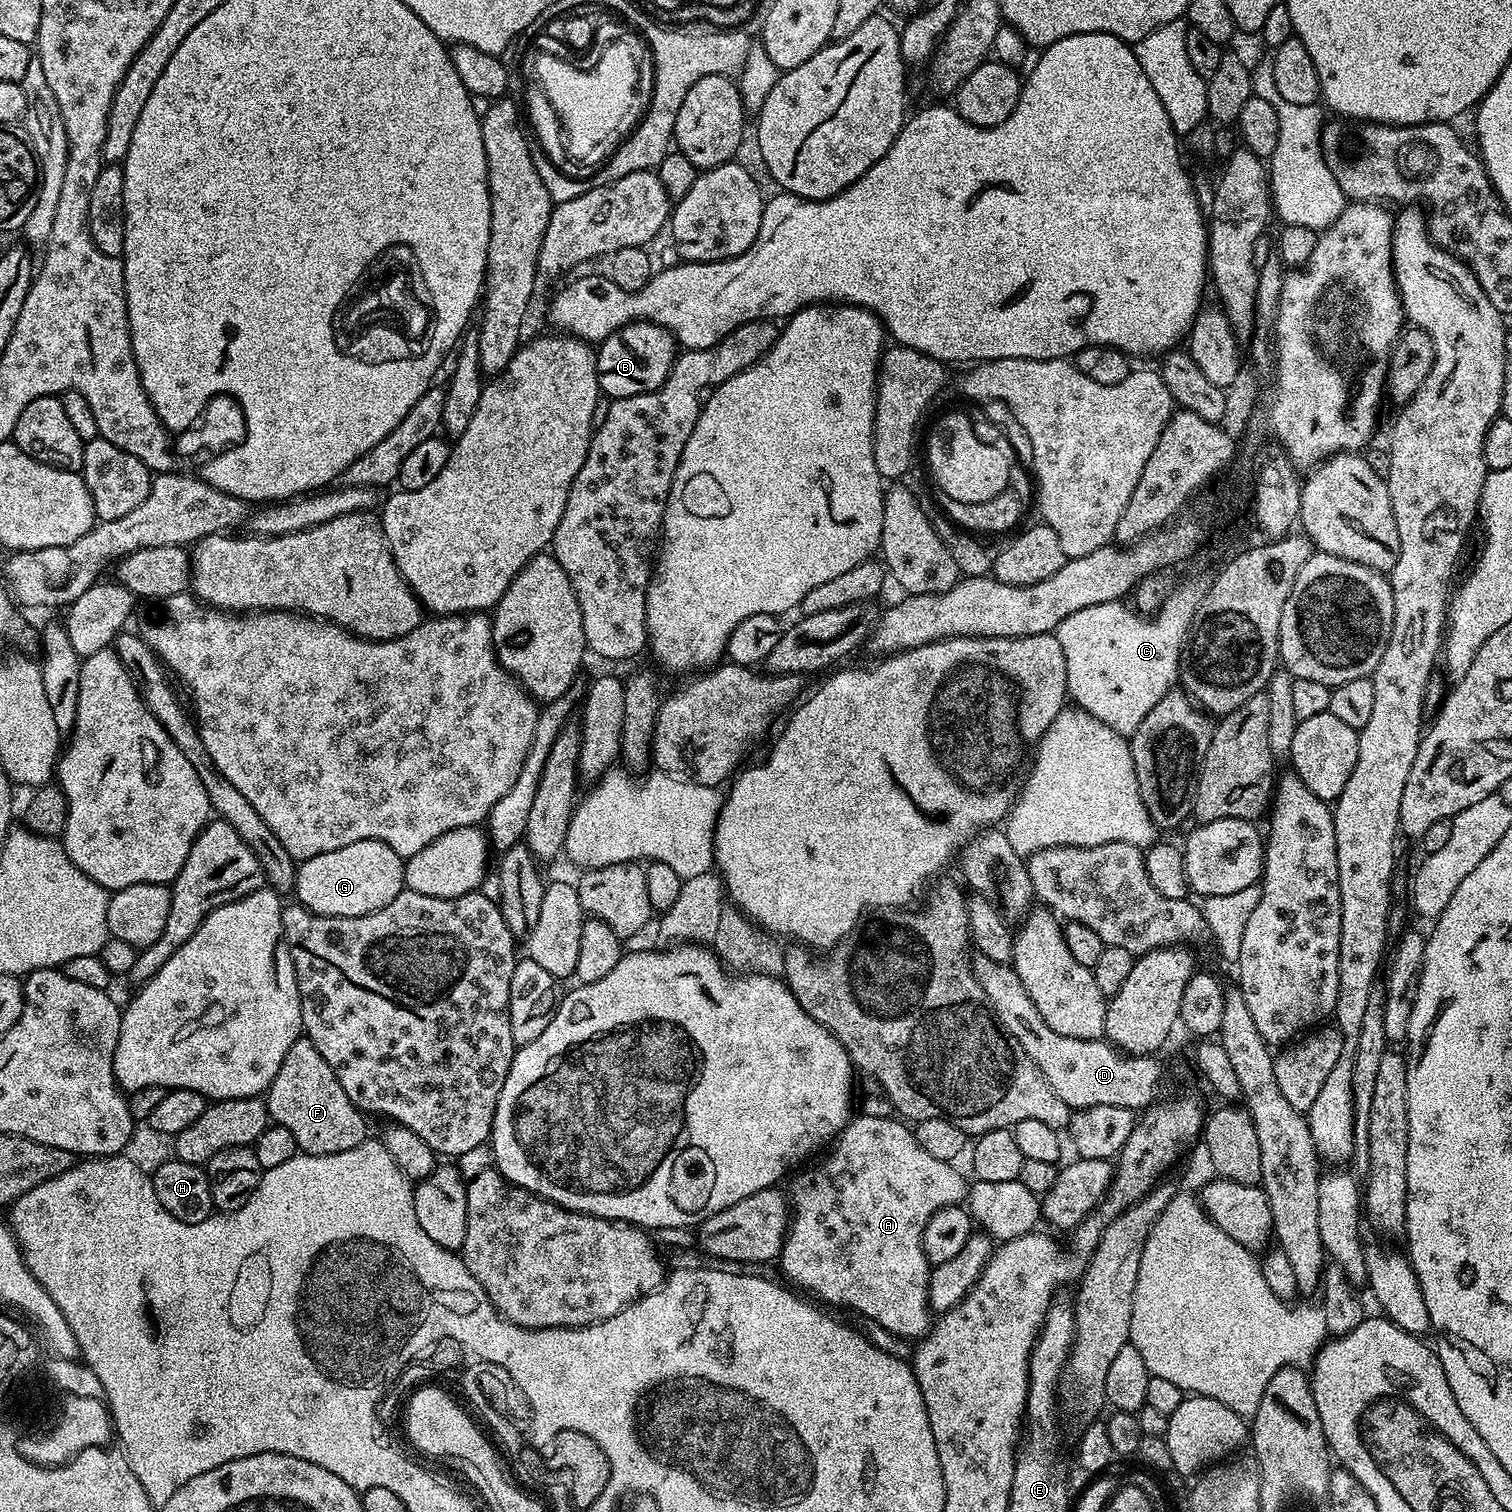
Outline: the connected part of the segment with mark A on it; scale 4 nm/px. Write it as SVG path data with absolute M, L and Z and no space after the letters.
M853 1115L827 1149L828 1157L805 1172L795 1173L797 1176L793 1178L792 1185L786 1188L790 1201L790 1223L778 1265L789 1285L809 1297L817 1296L812 1298L821 1305L849 1308L873 1320L892 1336L920 1338L930 1327L930 1265L926 1250L922 1250L922 1234L933 1214L951 1204L960 1204L967 1197L970 1184L964 1181L955 1163L926 1154L926 1150L918 1146L915 1131L903 1119L895 1119L891 1115L884 1118Z

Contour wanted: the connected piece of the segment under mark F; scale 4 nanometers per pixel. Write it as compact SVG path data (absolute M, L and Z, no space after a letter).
M306 1038L296 1040L286 1058L282 1058L282 1066L278 1066L278 1074L274 1074L274 1082L268 1087L266 1103L271 1123L286 1126L294 1134L297 1149L305 1156L354 1150L354 1146L369 1139L365 1113L346 1098L338 1074L318 1054L318 1046Z

